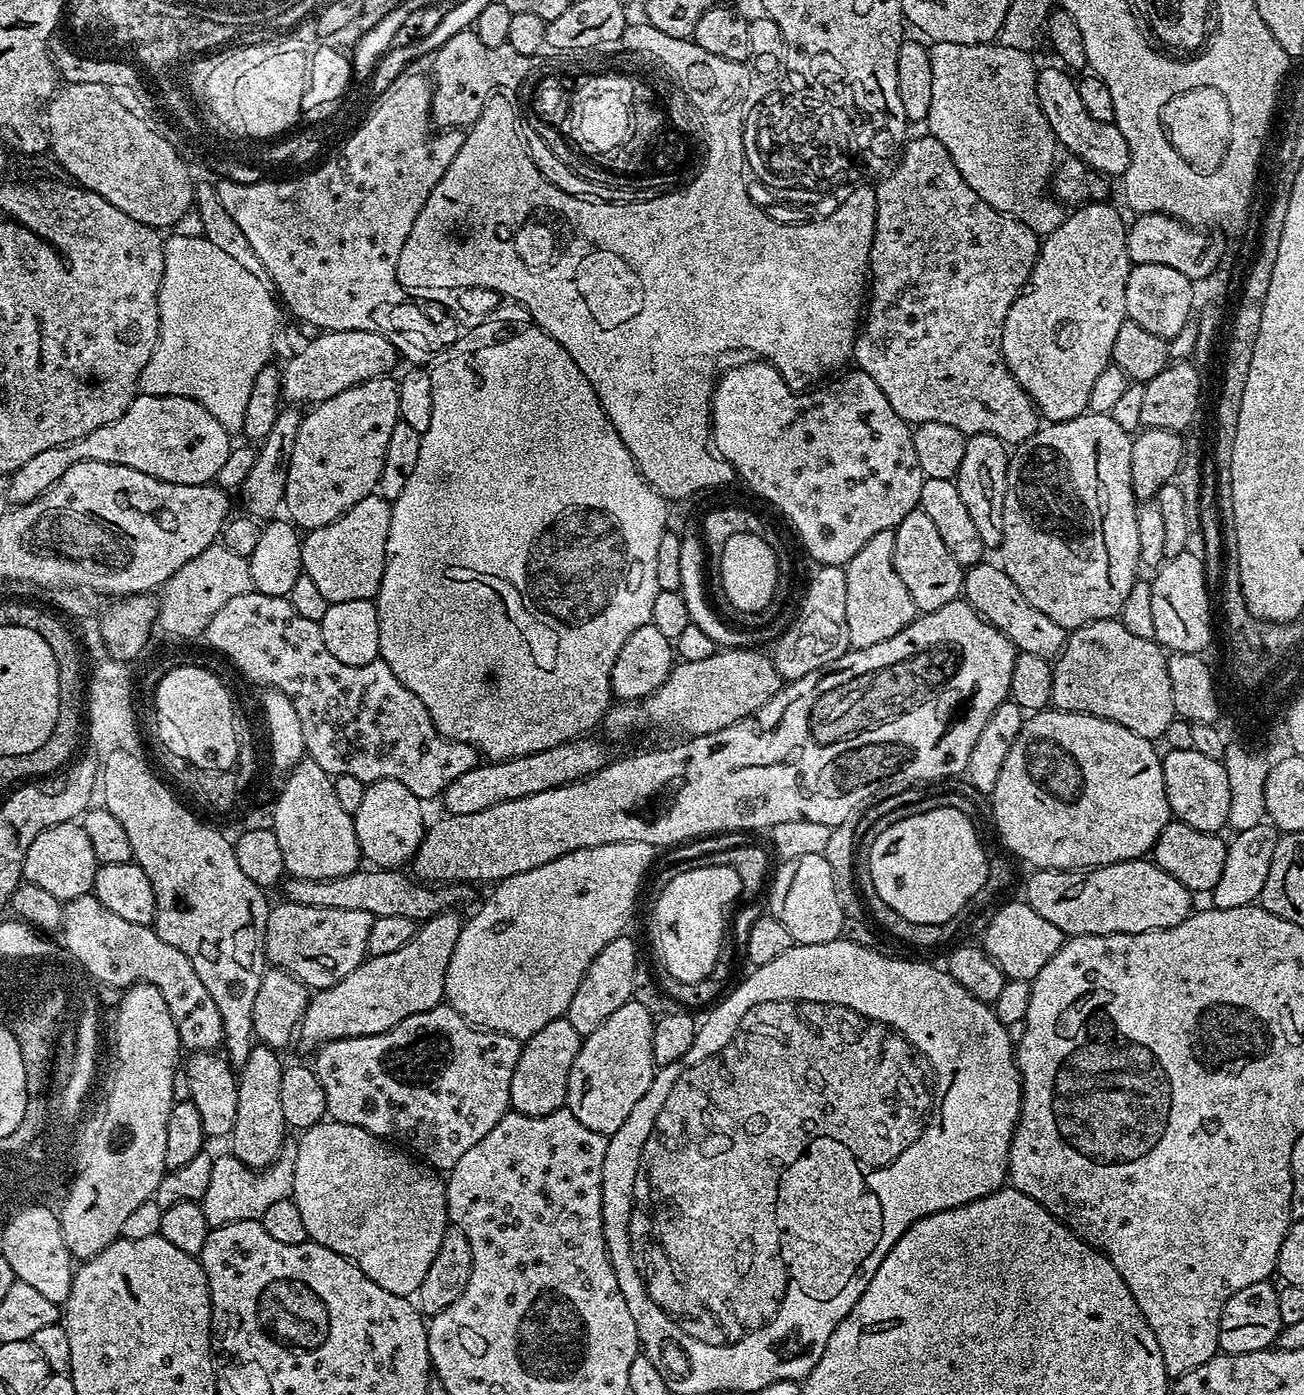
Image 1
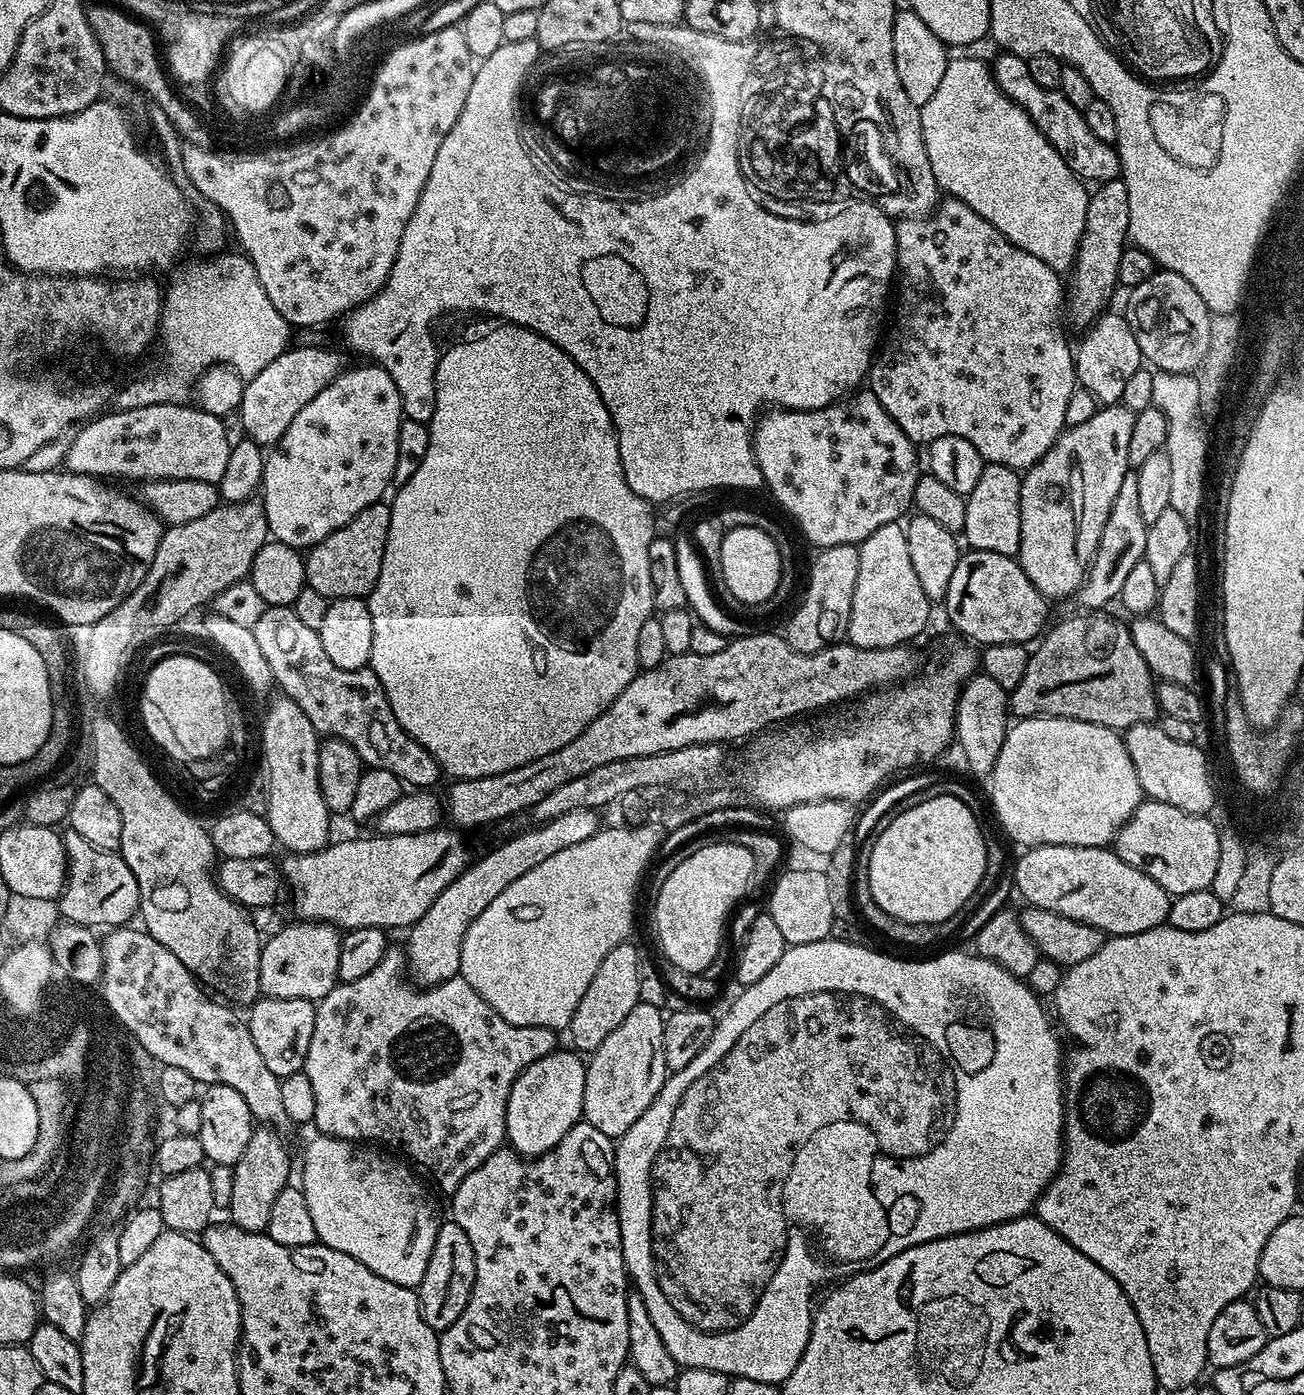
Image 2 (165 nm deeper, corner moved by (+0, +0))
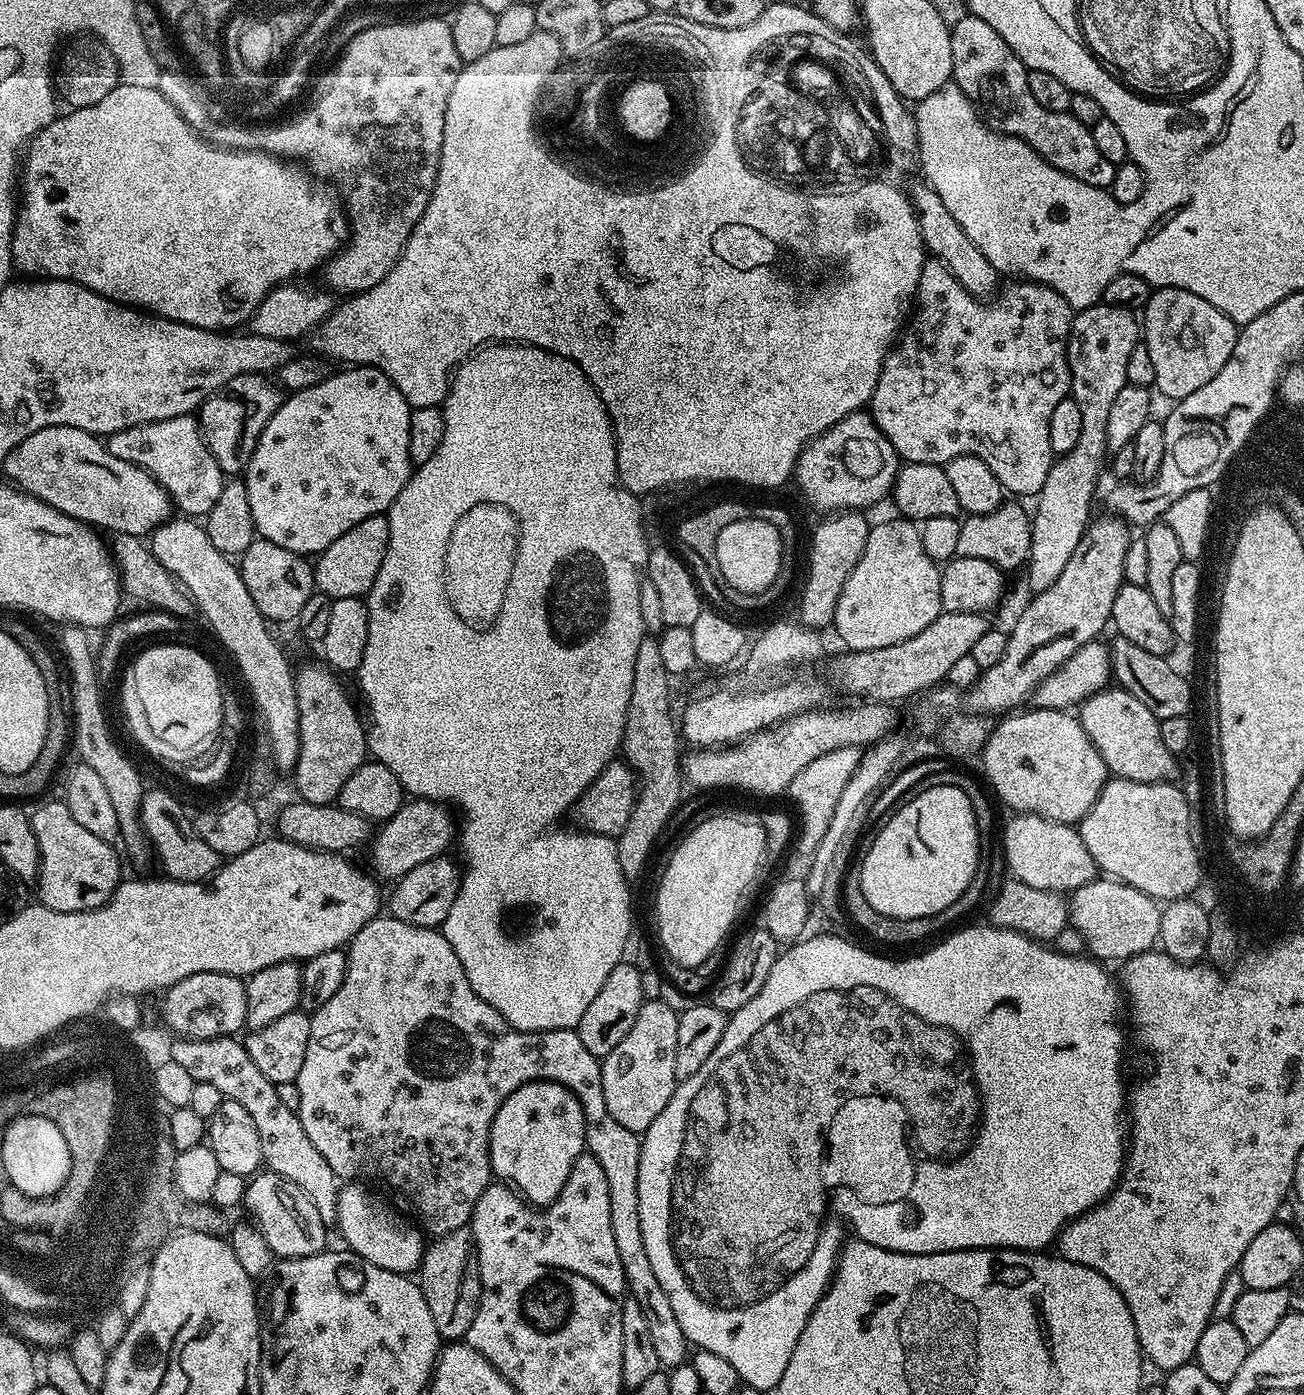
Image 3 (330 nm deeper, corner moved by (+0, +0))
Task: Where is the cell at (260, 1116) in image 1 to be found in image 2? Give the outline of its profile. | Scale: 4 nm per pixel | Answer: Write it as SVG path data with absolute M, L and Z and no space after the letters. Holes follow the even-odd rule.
M268 1126L255 1129L246 1142L246 1150L242 1150L242 1158L231 1165L232 1196L228 1200L226 1209L230 1214L231 1223L242 1230L251 1232L264 1232L270 1222L270 1213L274 1207L274 1198L282 1194L282 1190L289 1187L292 1176L292 1160L288 1157L288 1150L279 1131Z

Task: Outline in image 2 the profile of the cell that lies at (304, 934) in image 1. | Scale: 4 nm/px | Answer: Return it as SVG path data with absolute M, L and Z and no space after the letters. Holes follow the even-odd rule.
M300 920L296 924L288 924L281 932L276 932L272 937L263 941L260 949L260 991L265 996L270 998L302 998L303 1000L310 1000L318 1002L322 998L326 998L326 994L330 994L330 990L335 988L340 975L338 974L338 954L340 953L340 937L342 935L341 929L334 924L321 924L319 920Z

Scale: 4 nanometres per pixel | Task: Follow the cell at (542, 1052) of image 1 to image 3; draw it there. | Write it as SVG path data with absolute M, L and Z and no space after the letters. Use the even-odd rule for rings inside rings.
M535 1080L518 1086L494 1114L488 1135L488 1163L497 1181L507 1182L529 1204L552 1204L579 1156L585 1155L584 1111L566 1086L553 1080Z

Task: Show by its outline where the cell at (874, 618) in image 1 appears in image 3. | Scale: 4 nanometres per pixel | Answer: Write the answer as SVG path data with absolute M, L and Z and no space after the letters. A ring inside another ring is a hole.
M903 518L873 523L868 529L862 558L842 586L832 624L845 649L853 652L898 646L914 634L922 634L942 611L941 565L926 554L920 529Z

